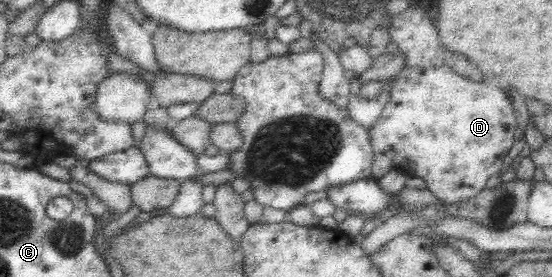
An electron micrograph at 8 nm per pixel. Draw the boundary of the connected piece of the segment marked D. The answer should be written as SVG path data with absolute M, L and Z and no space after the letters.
M405 68L391 89L390 101L386 104L381 119L375 129L368 131L371 146L375 152L372 177L378 180L391 169L401 169L407 175L421 177L427 190L448 206L475 197L487 188L487 182L493 175L498 175L503 160L513 146L516 124L512 103L504 87L499 83L475 83L457 75L449 68Z

